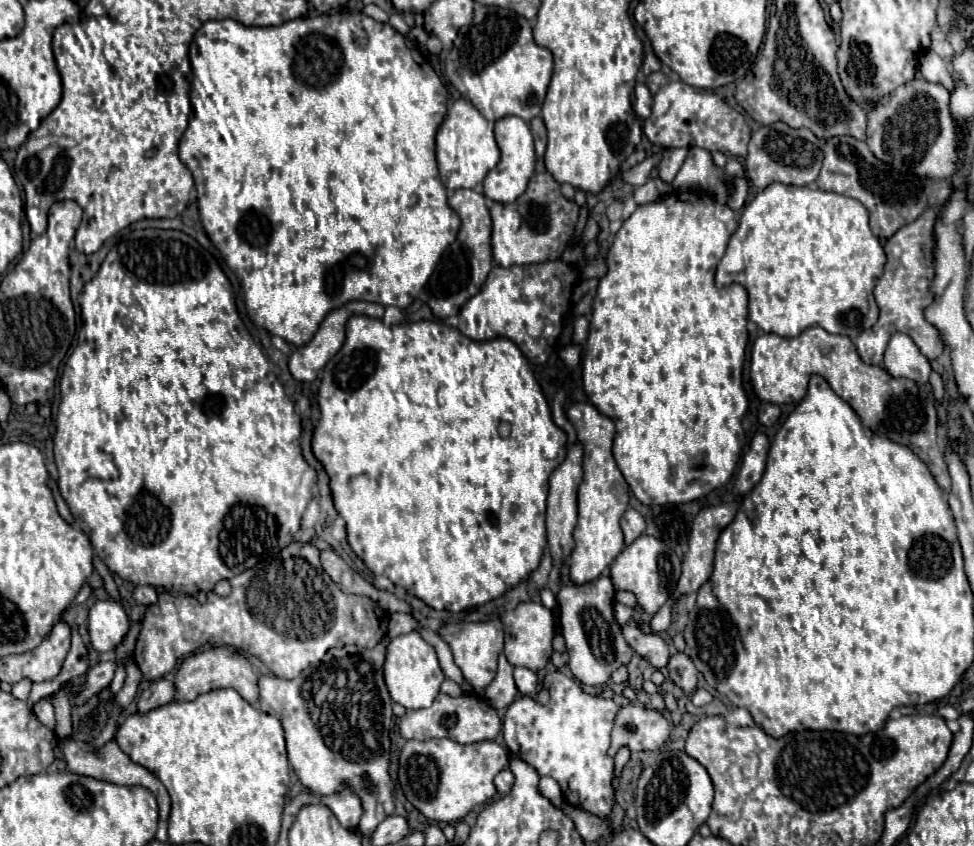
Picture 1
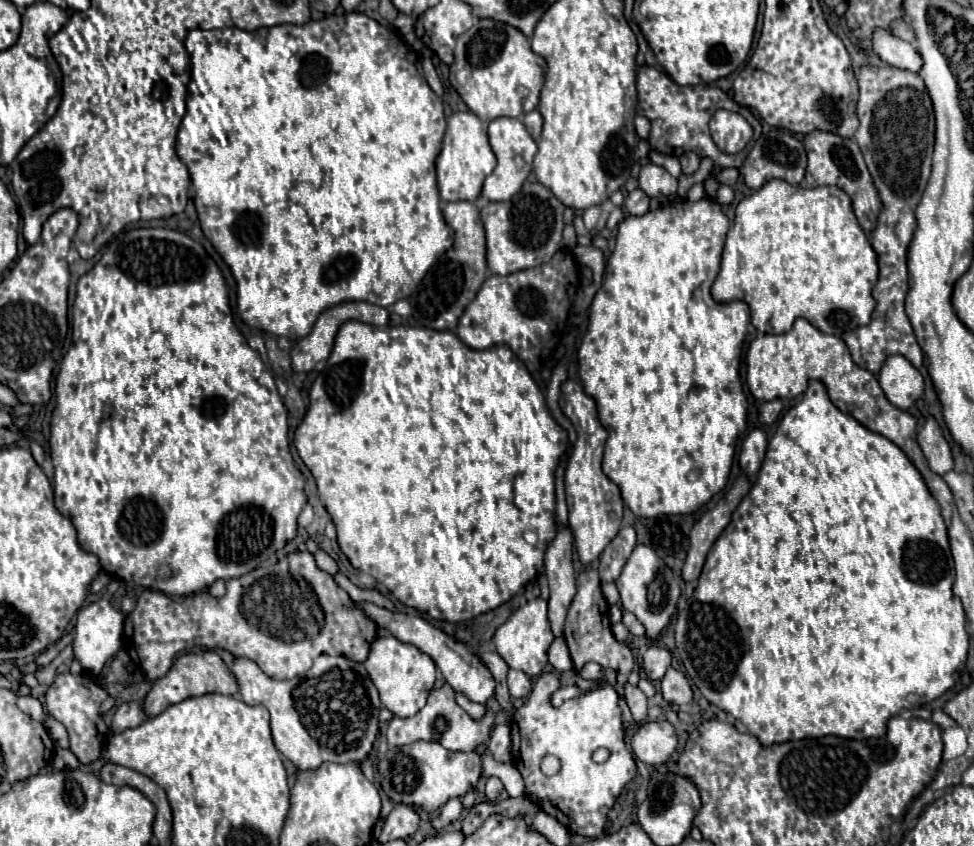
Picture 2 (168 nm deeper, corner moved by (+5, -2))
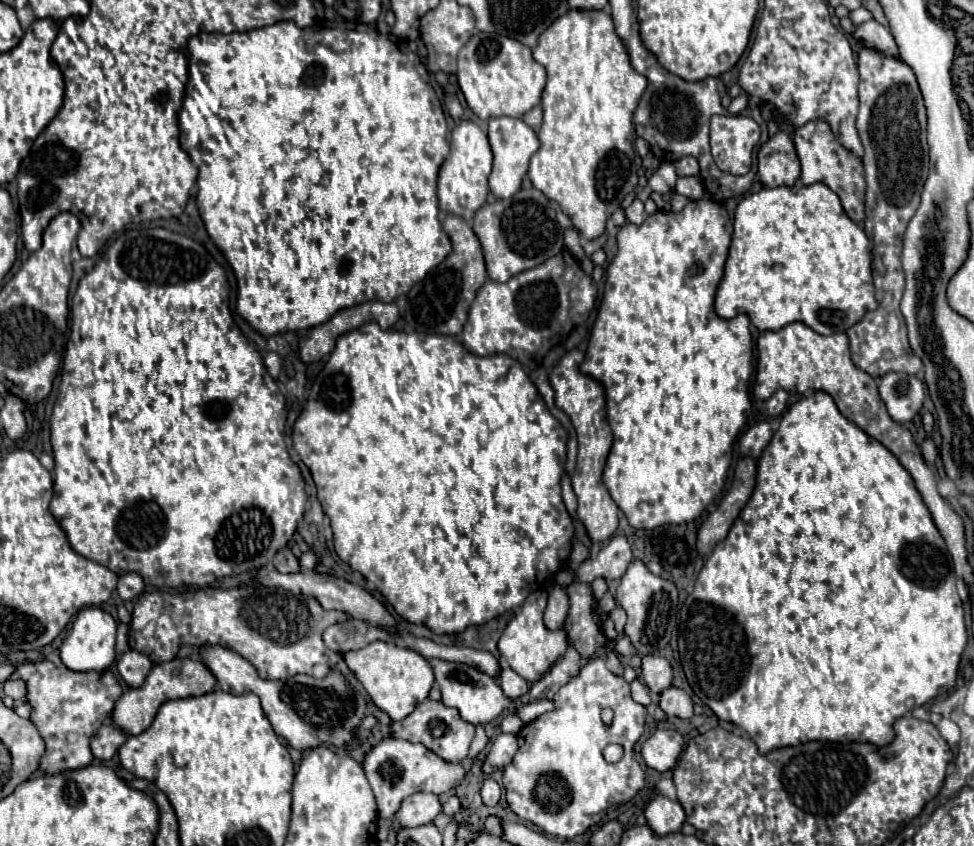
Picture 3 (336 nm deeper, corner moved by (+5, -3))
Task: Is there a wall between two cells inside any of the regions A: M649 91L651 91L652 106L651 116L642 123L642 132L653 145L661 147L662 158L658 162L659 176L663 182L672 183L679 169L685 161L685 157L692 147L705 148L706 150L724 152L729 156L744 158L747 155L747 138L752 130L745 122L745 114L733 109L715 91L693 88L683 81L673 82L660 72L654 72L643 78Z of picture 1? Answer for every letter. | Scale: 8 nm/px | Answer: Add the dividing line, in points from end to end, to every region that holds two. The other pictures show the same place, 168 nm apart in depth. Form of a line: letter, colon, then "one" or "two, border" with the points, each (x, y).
A: two, border (661, 149), (664, 147), (682, 146), (688, 149)

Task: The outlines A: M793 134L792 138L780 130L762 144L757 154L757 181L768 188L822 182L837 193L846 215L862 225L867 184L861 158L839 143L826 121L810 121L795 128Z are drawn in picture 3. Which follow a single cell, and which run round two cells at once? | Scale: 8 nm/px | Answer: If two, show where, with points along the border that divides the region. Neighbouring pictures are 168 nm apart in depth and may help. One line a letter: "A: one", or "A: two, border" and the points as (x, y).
A: two, border (793, 138), (796, 156), (800, 163), (798, 182)

